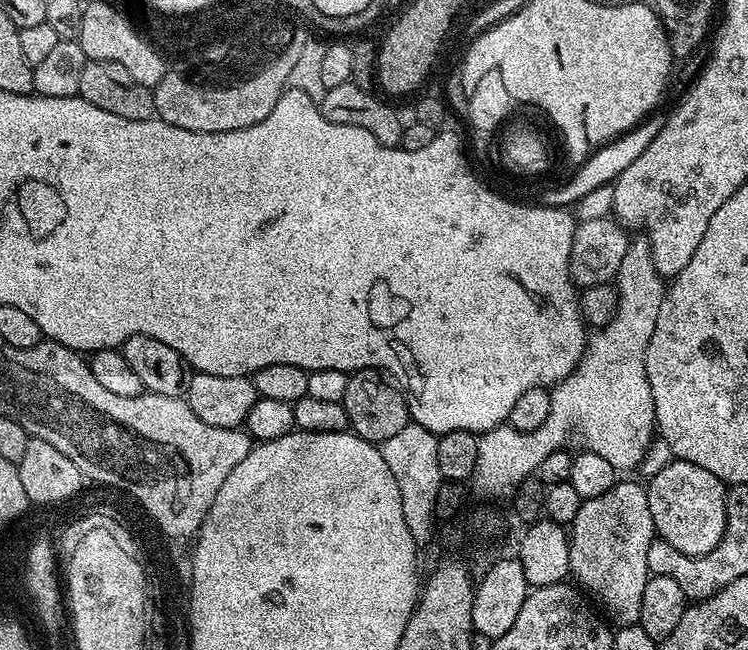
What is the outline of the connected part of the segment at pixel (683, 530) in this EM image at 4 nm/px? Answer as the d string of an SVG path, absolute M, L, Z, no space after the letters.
M673 459L672 464L668 464L665 468L660 468L652 476L652 481L647 481L648 501L650 502L650 518L654 518L654 526L656 527L657 537L666 542L670 542L670 546L674 546L674 550L678 550L687 556L705 556L710 554L710 550L714 550L714 546L718 546L718 542L722 542L722 534L726 526L726 518L728 511L726 510L726 486L718 478L714 478L714 474L710 474L710 470L702 470L702 466L694 466L694 462L686 462L685 460Z

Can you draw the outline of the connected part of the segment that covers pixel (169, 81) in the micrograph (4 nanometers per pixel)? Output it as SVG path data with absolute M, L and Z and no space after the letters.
M283 53L281 57L275 59L274 76L270 78L266 76L266 80L254 80L244 87L232 89L232 94L214 94L214 92L203 92L194 87L176 86L176 82L180 82L180 77L169 76L166 73L162 82L156 84L152 93L156 116L170 126L195 132L233 132L242 130L246 126L254 126L272 113L278 98L285 88L289 87L290 70L294 70L296 60L297 58L294 58L292 54Z

